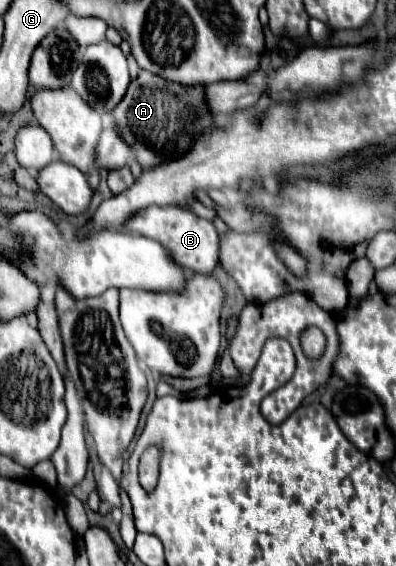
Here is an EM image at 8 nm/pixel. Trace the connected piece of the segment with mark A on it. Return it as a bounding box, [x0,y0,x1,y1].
[113,71,215,169]

